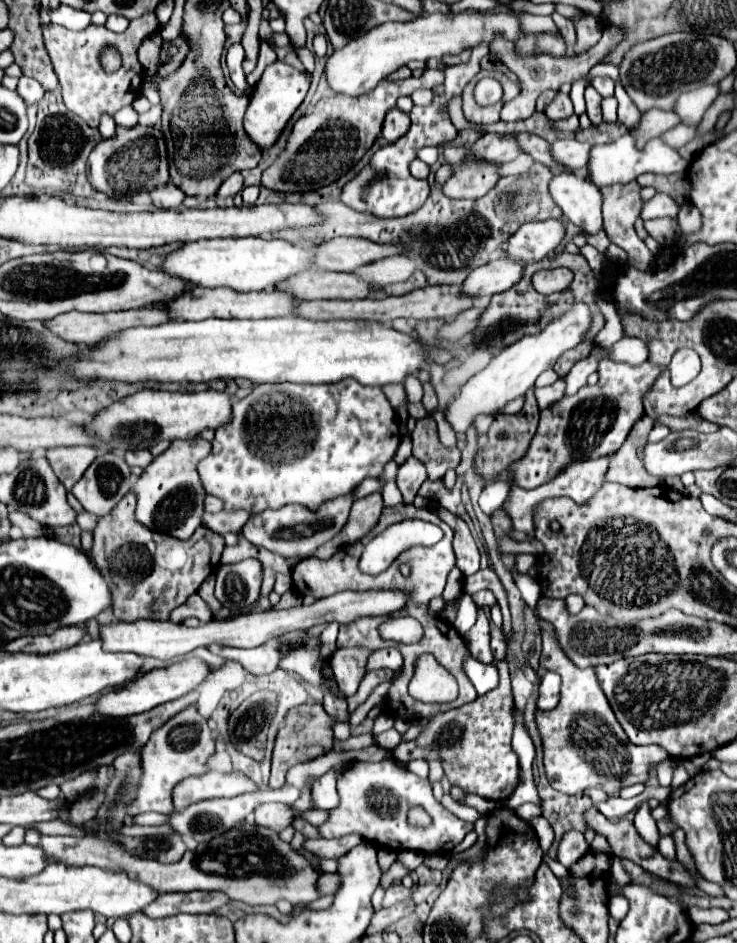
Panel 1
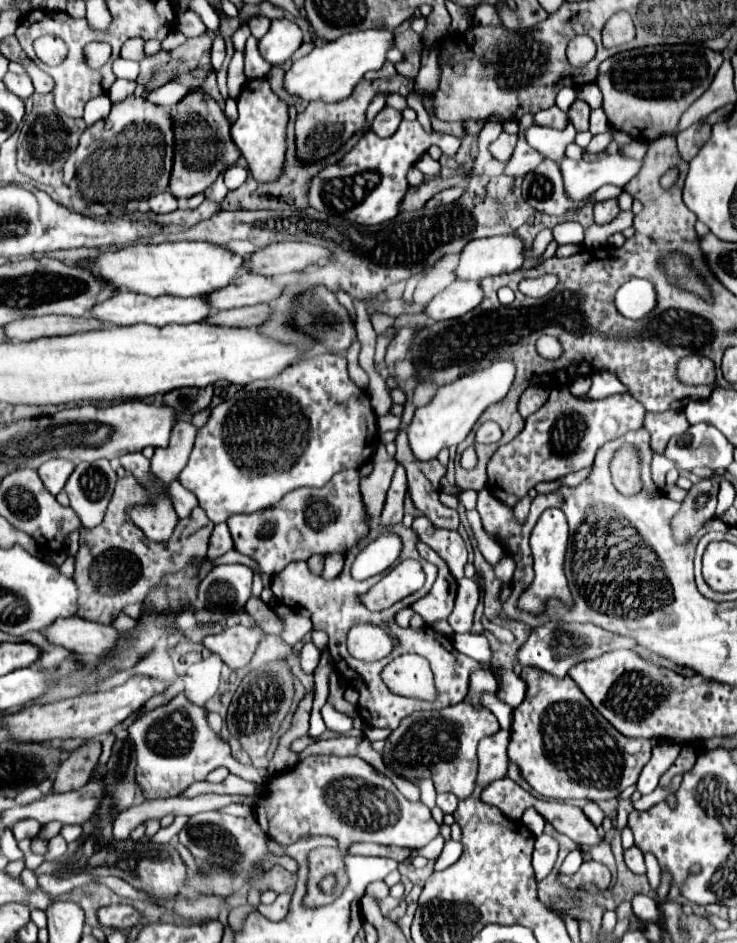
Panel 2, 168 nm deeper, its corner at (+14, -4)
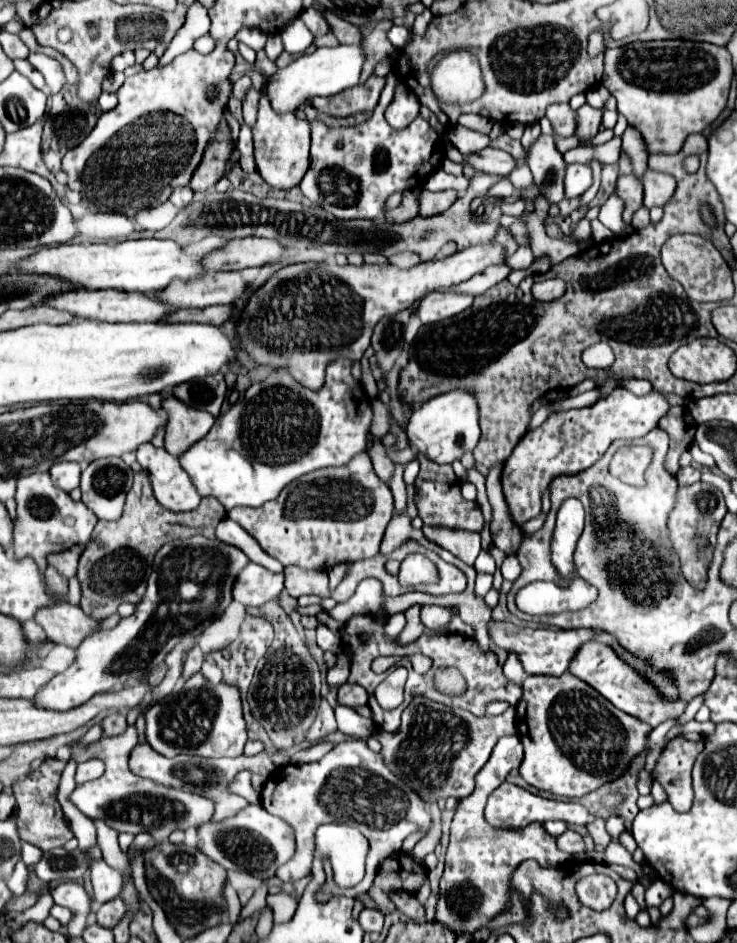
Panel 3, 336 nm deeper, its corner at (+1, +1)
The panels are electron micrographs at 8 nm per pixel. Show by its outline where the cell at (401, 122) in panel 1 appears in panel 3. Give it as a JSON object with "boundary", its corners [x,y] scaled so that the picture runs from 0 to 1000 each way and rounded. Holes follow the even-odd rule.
{"boundary":[[[539,89],[536,104],[525,112],[522,125],[531,136],[544,138],[544,136],[555,134],[569,123],[569,115],[571,115],[571,110],[569,110],[566,102],[558,98],[558,93],[552,93],[550,89]]]}

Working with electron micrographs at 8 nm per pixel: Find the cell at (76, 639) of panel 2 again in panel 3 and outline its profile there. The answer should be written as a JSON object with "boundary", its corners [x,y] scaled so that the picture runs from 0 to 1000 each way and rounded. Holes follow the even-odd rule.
{"boundary":[[[80,641],[80,645],[69,645],[69,649],[53,649],[47,660],[58,664],[69,681],[96,687],[104,687],[121,672],[134,668],[132,657],[113,651],[107,643],[96,641]]]}

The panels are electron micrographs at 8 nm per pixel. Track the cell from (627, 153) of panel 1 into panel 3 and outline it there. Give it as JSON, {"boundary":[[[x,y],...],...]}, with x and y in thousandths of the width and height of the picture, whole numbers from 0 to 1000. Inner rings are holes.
{"boundary":[[[772,174],[769,176],[769,187],[767,187],[769,210],[788,208],[802,195],[805,195],[805,182],[799,174]]]}

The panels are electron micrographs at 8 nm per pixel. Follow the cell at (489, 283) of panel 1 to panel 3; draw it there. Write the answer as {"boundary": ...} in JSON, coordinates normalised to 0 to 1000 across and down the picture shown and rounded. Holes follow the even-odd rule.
{"boundary":[[[585,310],[579,316],[574,316],[566,335],[574,344],[596,341],[634,329],[642,318],[645,314],[634,310]]]}

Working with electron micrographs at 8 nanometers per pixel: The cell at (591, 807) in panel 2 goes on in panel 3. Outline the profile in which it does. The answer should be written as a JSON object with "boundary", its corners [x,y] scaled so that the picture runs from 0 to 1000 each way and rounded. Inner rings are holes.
{"boundary":[[[826,865],[824,872],[821,872],[821,876],[824,876],[824,882],[826,882],[832,889],[840,889],[840,884],[848,880],[845,870],[843,870],[840,865]]]}

